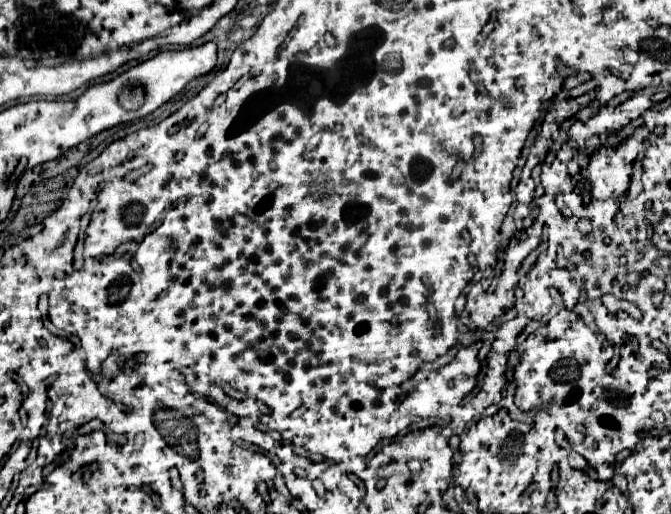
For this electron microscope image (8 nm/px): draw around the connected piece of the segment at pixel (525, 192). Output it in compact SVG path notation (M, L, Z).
M523 176L518 185L515 187L515 196L517 197L518 201L524 204L530 204L533 199L537 199L535 195L535 188L536 184L530 176Z

